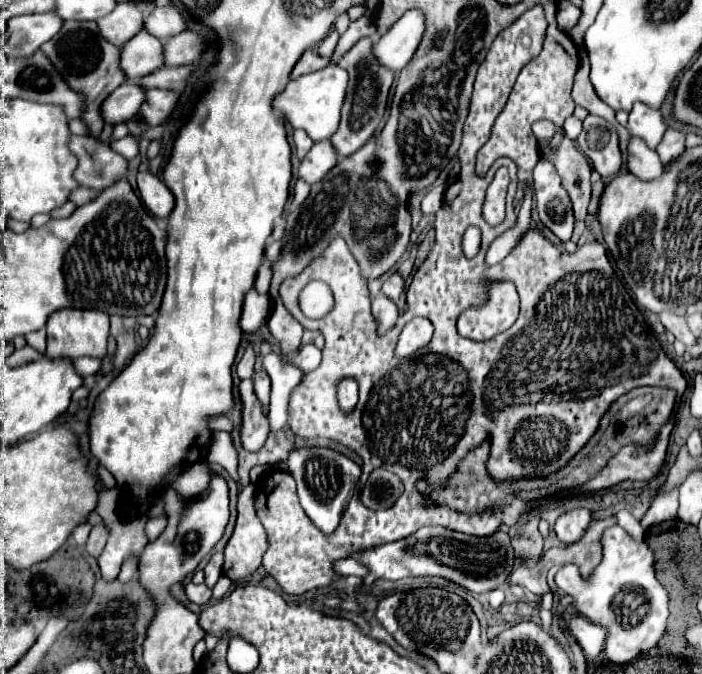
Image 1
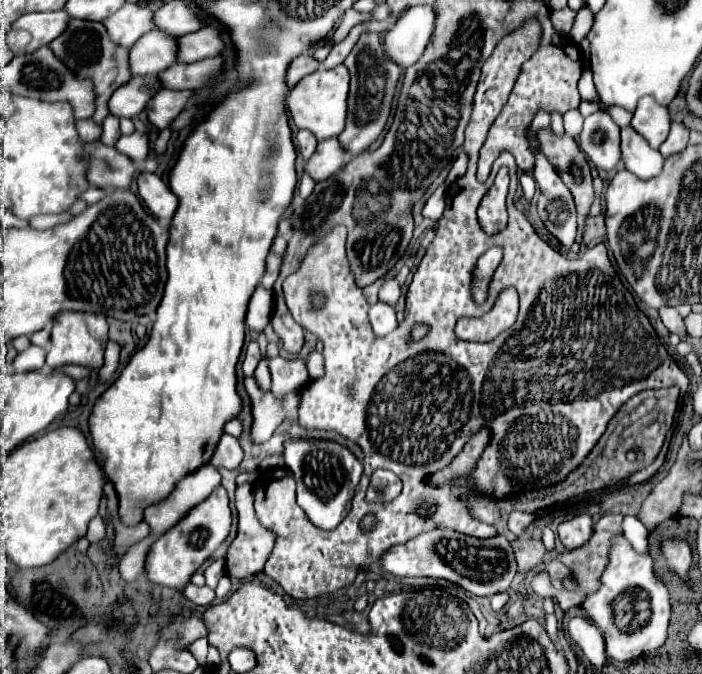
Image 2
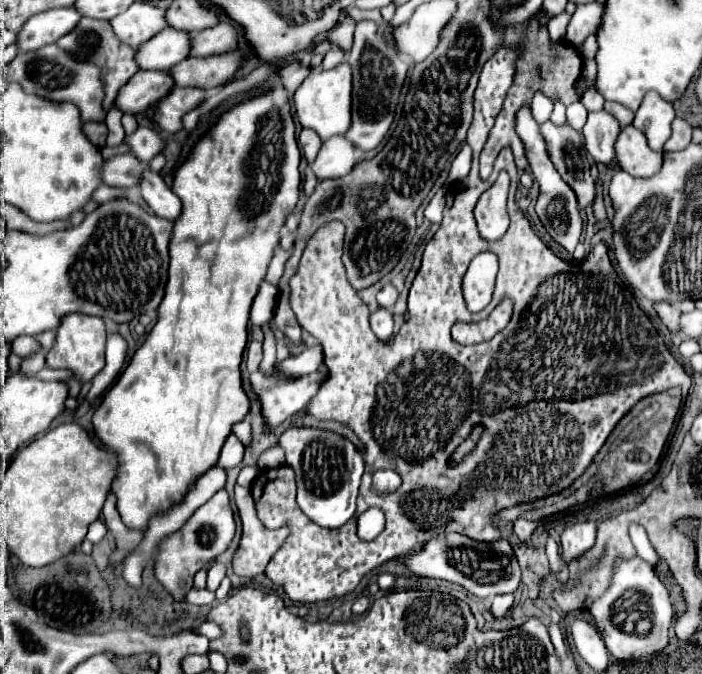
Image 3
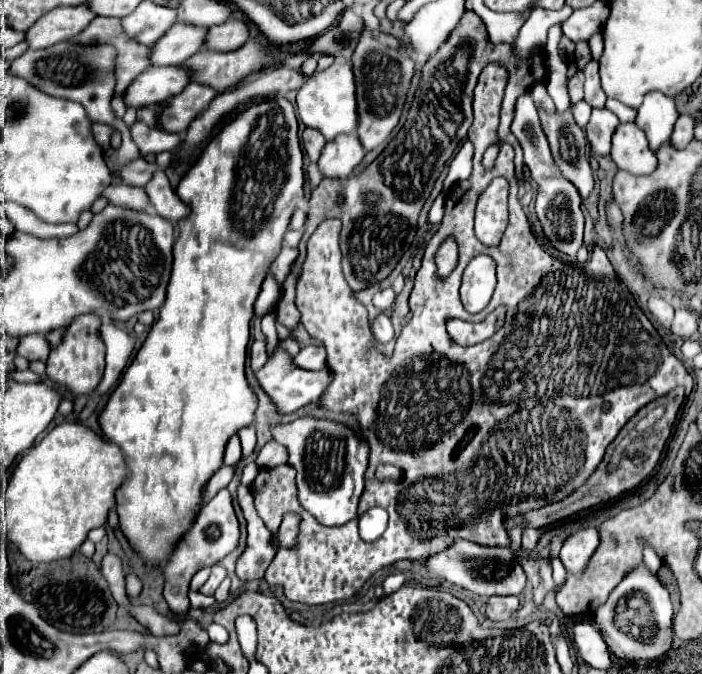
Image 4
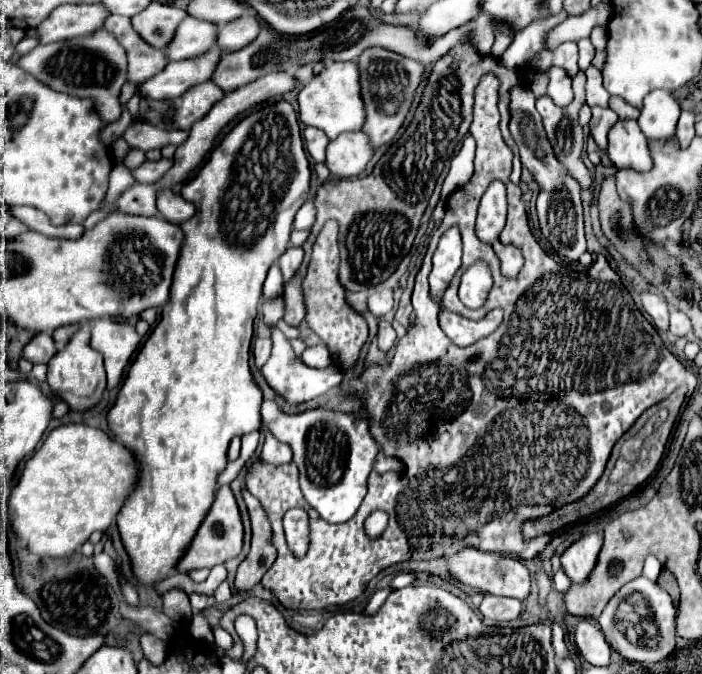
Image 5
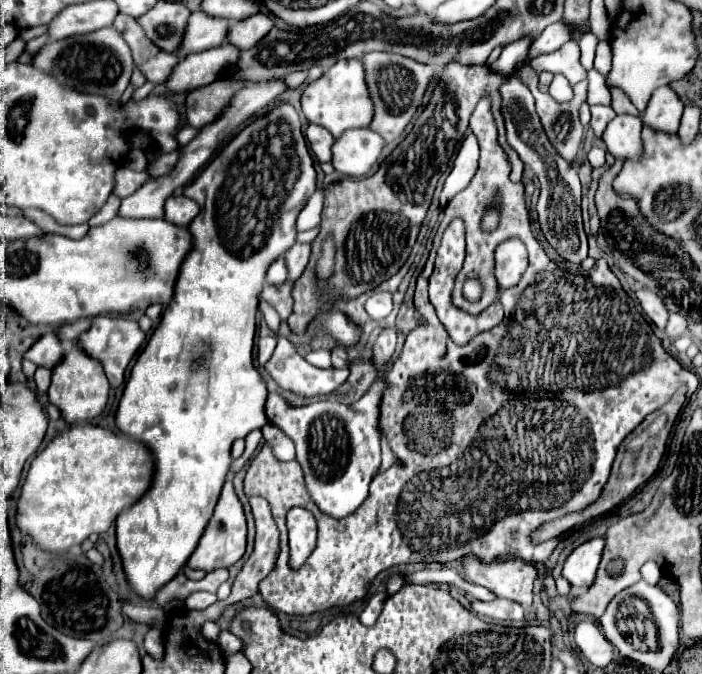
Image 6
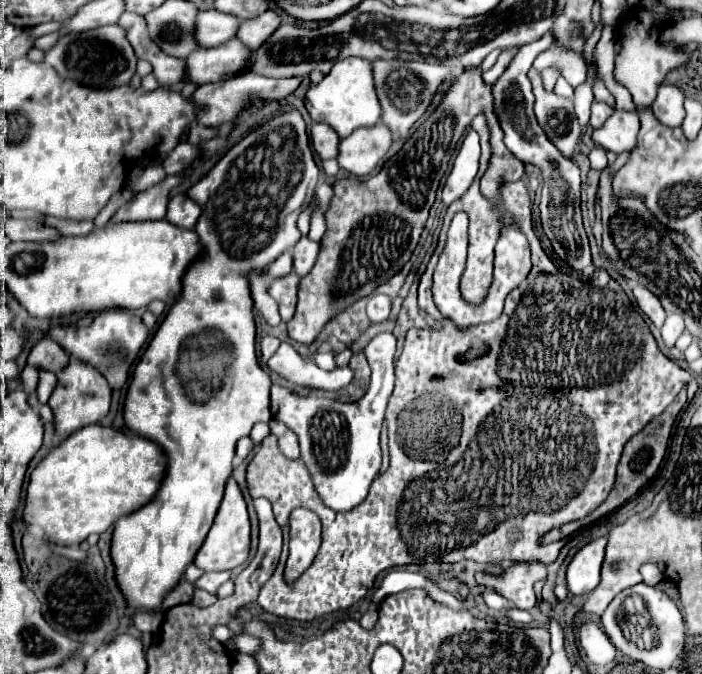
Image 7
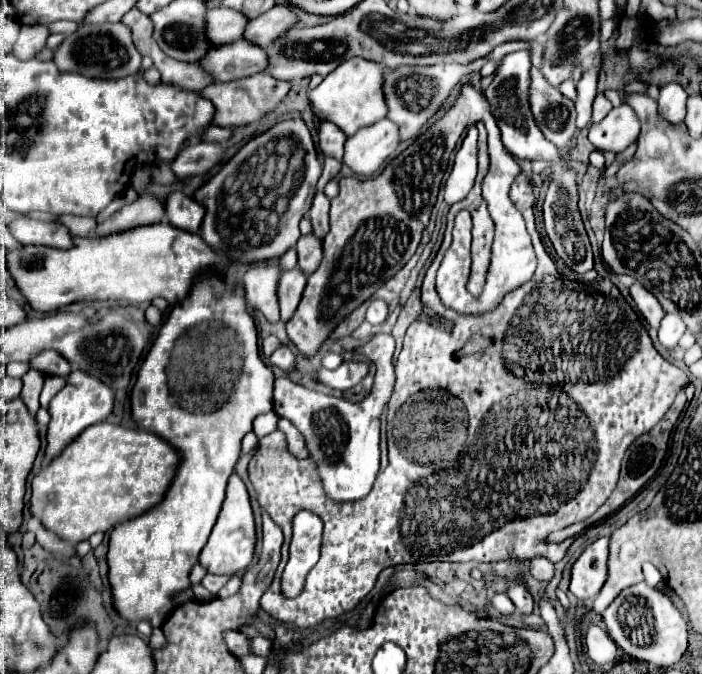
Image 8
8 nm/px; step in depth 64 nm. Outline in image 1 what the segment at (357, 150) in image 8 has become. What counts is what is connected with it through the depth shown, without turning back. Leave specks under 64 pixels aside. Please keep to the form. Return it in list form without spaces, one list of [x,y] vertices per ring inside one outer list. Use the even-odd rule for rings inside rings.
[[[322,140],[322,142],[316,142],[312,150],[306,154],[298,174],[308,184],[316,184],[336,166],[336,162],[338,162],[336,148],[332,146],[330,140]]]

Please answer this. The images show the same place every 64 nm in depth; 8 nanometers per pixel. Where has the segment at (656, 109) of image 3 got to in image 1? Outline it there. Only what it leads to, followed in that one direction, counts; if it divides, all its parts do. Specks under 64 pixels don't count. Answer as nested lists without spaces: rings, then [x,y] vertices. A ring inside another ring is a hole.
[[[636,102],[636,106],[630,112],[626,128],[632,136],[640,136],[652,148],[656,148],[660,144],[664,132],[668,130],[662,112],[656,108],[650,108],[644,102]]]

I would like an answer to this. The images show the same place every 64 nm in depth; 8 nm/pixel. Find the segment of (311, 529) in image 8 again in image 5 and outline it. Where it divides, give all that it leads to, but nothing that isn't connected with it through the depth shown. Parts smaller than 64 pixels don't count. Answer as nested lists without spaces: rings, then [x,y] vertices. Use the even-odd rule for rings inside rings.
[[[290,508],[284,516],[284,532],[294,556],[302,558],[308,552],[308,544],[310,544],[308,514],[302,508]]]

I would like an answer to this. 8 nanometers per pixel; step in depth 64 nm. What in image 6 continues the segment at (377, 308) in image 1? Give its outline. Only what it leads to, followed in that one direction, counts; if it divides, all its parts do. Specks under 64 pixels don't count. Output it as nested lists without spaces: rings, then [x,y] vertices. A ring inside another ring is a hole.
[[[384,328],[372,346],[372,362],[378,370],[378,380],[354,404],[314,402],[308,406],[290,406],[280,394],[268,394],[266,414],[272,424],[282,428],[296,444],[296,460],[306,474],[306,486],[312,500],[324,514],[344,518],[352,514],[368,496],[368,484],[380,468],[380,402],[386,390],[386,368],[397,345],[394,328]]]

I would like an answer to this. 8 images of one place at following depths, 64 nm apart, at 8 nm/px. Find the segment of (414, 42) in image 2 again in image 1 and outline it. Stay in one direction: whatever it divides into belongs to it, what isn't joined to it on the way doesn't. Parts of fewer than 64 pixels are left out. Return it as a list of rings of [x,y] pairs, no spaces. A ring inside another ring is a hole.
[[[408,10],[400,20],[396,20],[388,32],[384,32],[374,46],[376,58],[384,66],[400,72],[416,54],[426,30],[426,16],[422,10]]]

